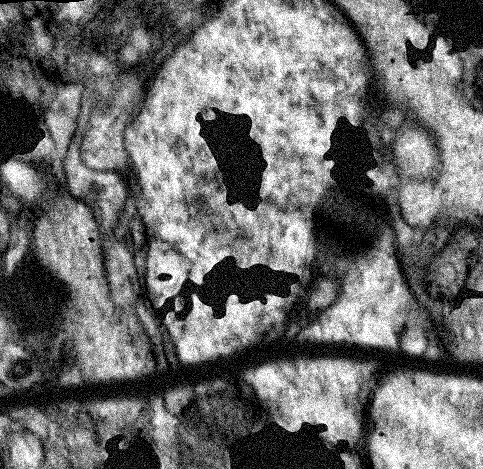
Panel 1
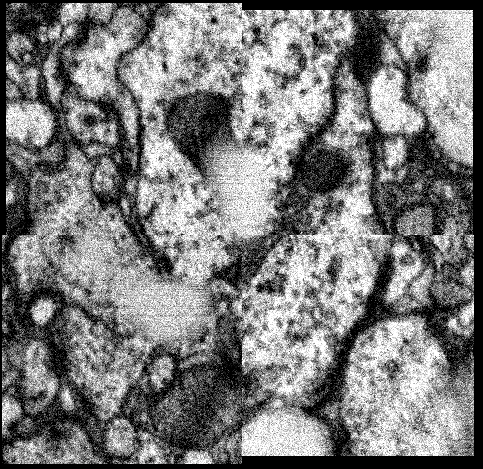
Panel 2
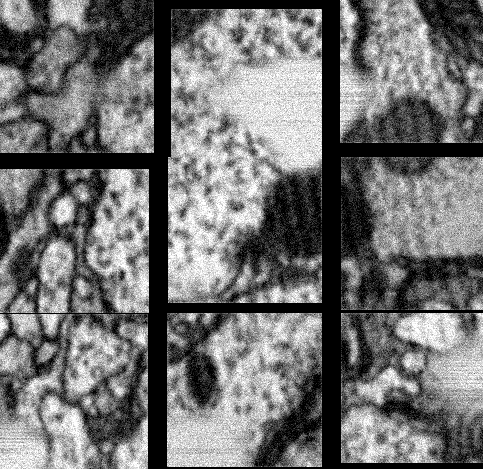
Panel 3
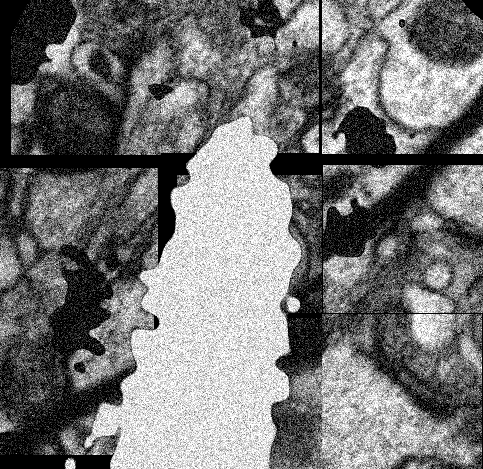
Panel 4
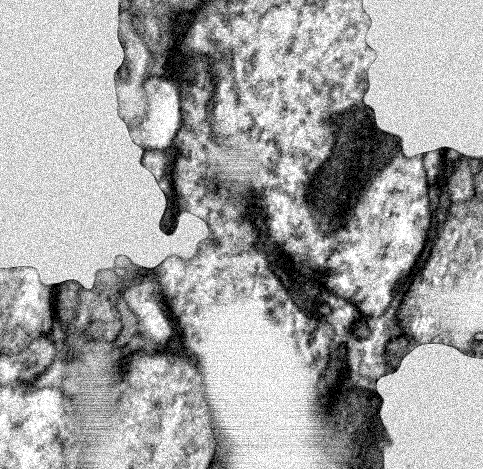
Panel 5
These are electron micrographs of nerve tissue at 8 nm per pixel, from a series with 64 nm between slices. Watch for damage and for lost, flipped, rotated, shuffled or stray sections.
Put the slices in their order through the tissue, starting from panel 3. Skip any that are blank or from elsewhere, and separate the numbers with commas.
3, 4, 1, 2, 5

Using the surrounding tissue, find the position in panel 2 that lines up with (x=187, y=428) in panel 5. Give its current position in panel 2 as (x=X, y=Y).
(x=366, y=392)

